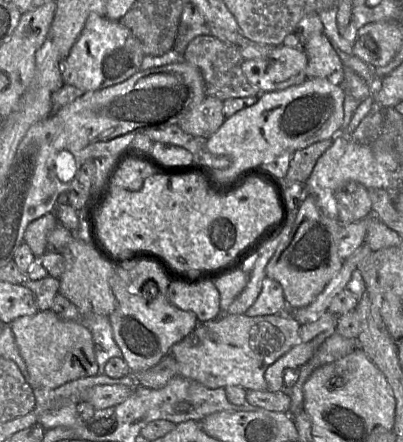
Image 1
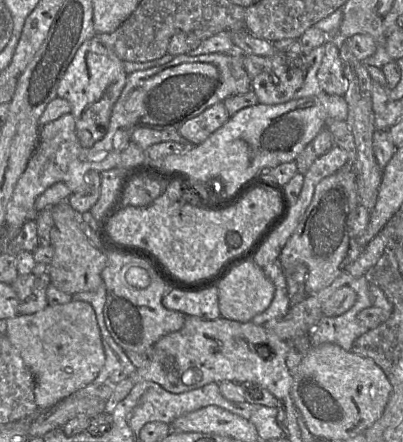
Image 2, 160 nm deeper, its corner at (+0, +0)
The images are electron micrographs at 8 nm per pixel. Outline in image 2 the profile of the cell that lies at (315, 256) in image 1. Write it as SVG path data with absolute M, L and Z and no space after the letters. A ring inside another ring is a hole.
M348 166L322 179L315 187L313 198L298 226L283 247L277 262L282 269L304 263L308 273L306 294L314 294L329 286L360 255L363 247L353 236L354 214L359 205L356 174Z

